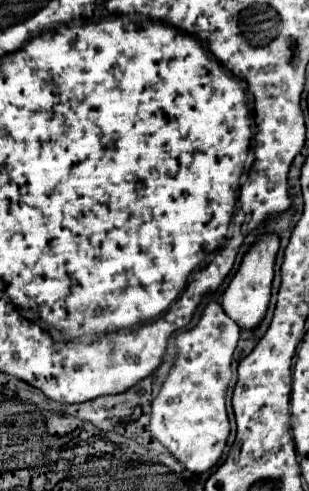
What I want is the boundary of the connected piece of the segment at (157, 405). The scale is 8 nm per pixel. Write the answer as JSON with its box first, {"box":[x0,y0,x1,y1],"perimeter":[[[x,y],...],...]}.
{"box":[150,302,240,472],"perimeter":[[[210,302],[200,322],[176,338],[178,358],[170,370],[160,394],[152,402],[150,432],[160,440],[190,472],[206,472],[220,460],[230,422],[226,414],[226,390],[232,378],[232,354],[240,328],[232,322],[220,304]]]}

